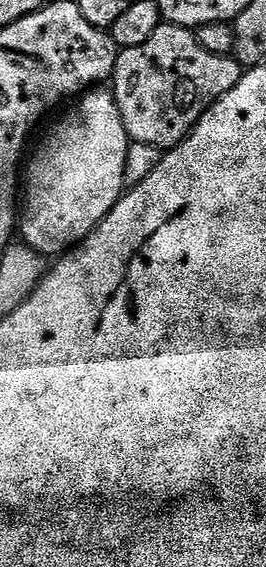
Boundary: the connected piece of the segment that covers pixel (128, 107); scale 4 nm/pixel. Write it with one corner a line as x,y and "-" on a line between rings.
161,24
145,44
128,50
120,49
119,59
113,75
115,103
121,112
121,120
127,129
131,142
153,144
161,152
179,145
201,120
204,112
211,107
229,88
243,79
245,70
234,56
205,52
198,37
188,27

